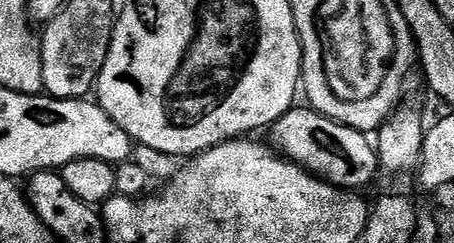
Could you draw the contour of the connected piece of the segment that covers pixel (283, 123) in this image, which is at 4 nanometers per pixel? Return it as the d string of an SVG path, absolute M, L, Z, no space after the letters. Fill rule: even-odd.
M295 106L285 112L269 129L268 135L287 160L301 164L319 180L325 180L336 188L366 188L373 182L374 175L379 175L378 154L367 133L336 122L309 106Z

